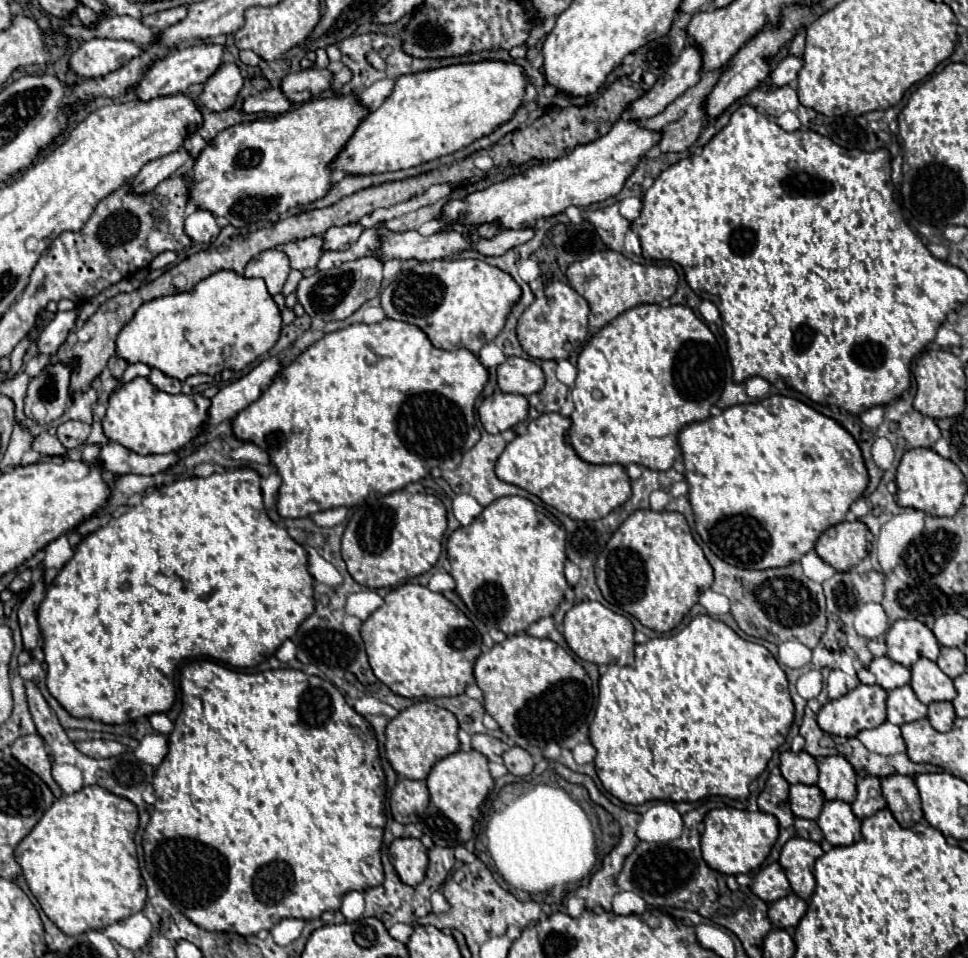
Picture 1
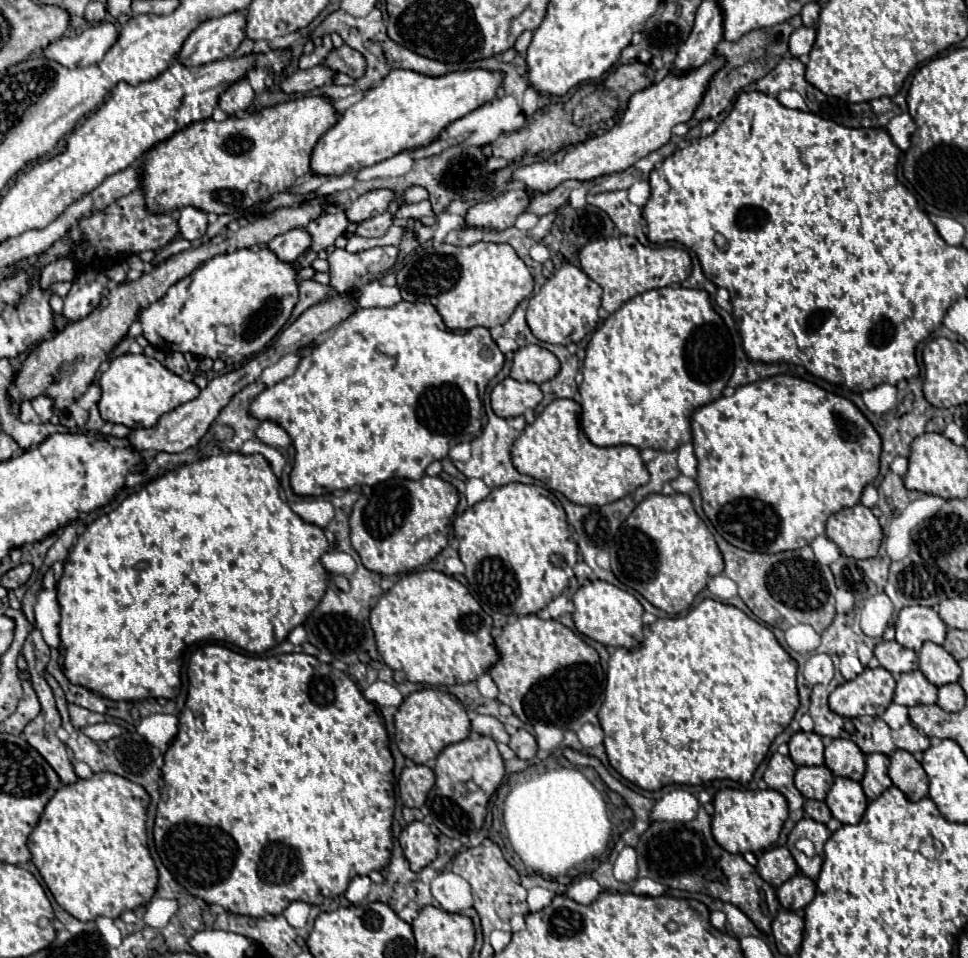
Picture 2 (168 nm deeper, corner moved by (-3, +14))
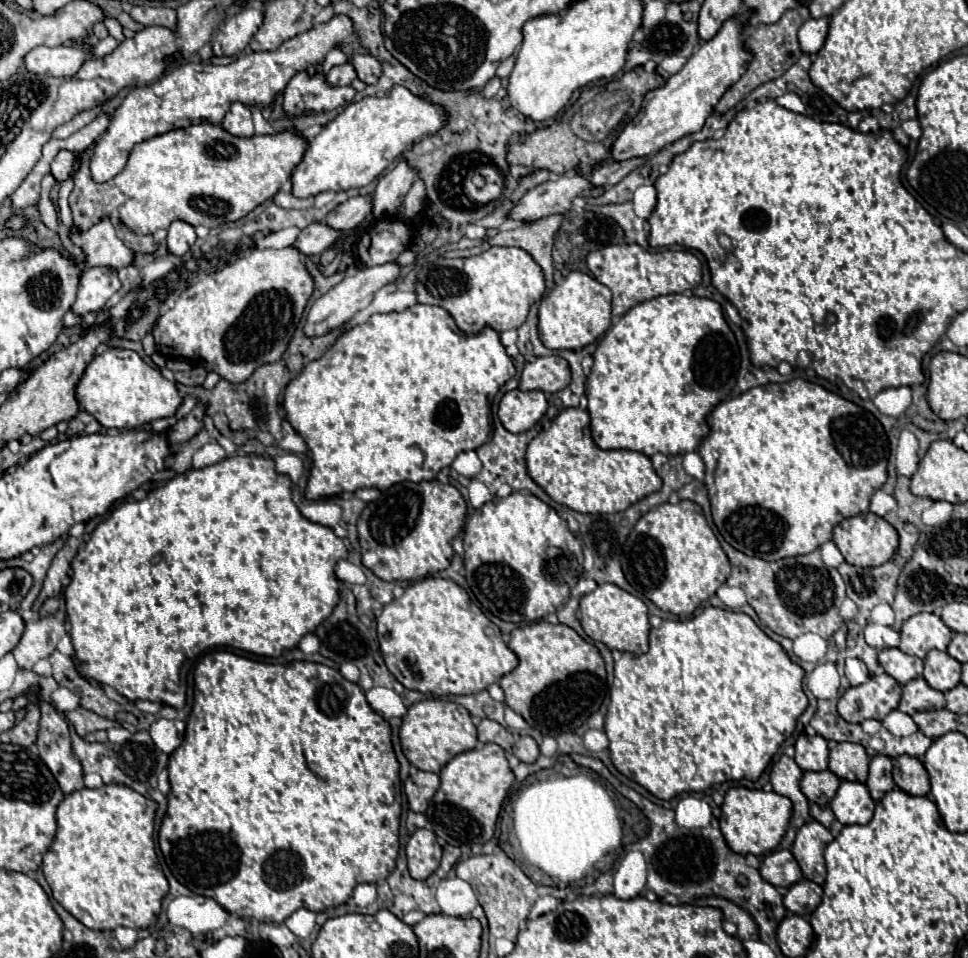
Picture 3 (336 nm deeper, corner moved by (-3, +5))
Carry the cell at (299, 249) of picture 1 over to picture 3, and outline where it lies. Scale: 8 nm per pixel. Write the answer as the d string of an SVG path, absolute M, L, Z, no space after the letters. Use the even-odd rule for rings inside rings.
M356 196L356 198L348 198L346 202L342 202L340 206L336 206L328 216L326 216L326 224L338 232L350 232L354 230L368 214L370 214L370 196Z

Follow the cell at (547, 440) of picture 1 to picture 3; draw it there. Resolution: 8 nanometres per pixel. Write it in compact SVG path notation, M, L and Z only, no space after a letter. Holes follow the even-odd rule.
M582 408L562 410L548 430L542 430L526 450L530 478L558 504L580 514L612 514L626 510L656 492L662 480L648 456L632 450L600 450L590 436L590 416Z

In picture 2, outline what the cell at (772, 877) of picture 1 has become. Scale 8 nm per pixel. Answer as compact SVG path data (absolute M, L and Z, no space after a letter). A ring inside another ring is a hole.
M774 847L774 849L764 851L758 857L756 869L762 875L762 879L768 881L776 889L798 873L798 865L796 865L794 857L790 855L788 847Z

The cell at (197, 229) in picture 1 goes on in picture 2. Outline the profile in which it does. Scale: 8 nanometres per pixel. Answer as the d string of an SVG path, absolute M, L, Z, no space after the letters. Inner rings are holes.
M184 207L178 215L178 233L180 237L188 239L188 241L194 241L194 239L200 239L204 233L206 233L206 213L200 211L200 209L194 209L194 207Z

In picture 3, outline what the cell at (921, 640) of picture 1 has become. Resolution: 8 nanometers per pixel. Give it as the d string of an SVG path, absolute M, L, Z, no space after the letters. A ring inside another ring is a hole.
M916 614L902 624L900 650L924 658L928 650L946 650L952 640L952 630L936 614Z

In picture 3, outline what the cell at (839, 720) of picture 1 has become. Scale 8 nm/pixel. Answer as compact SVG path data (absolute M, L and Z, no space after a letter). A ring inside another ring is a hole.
M888 674L872 676L860 686L848 688L838 700L838 714L852 724L858 724L866 718L882 720L900 702L900 686Z

